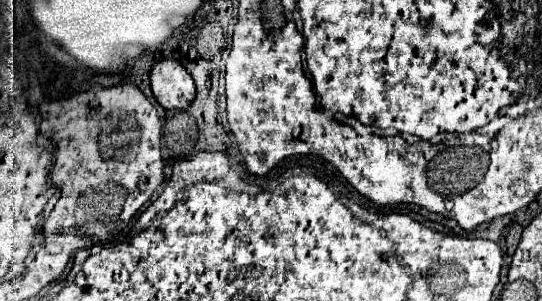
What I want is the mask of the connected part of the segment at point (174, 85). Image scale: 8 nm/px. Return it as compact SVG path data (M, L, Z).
M164 59L154 65L150 71L150 85L156 101L164 109L184 111L196 97L194 79L178 61L172 59Z

